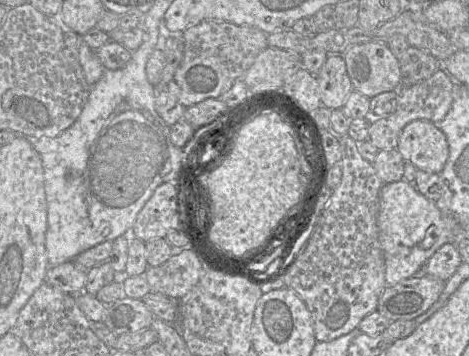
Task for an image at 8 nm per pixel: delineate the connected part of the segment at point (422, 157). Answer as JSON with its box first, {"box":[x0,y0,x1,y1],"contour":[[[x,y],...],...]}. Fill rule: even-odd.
{"box":[396,120,449,173],"contour":[[[429,120],[408,123],[400,133],[396,149],[418,169],[436,173],[442,171],[449,156],[445,134]]]}

